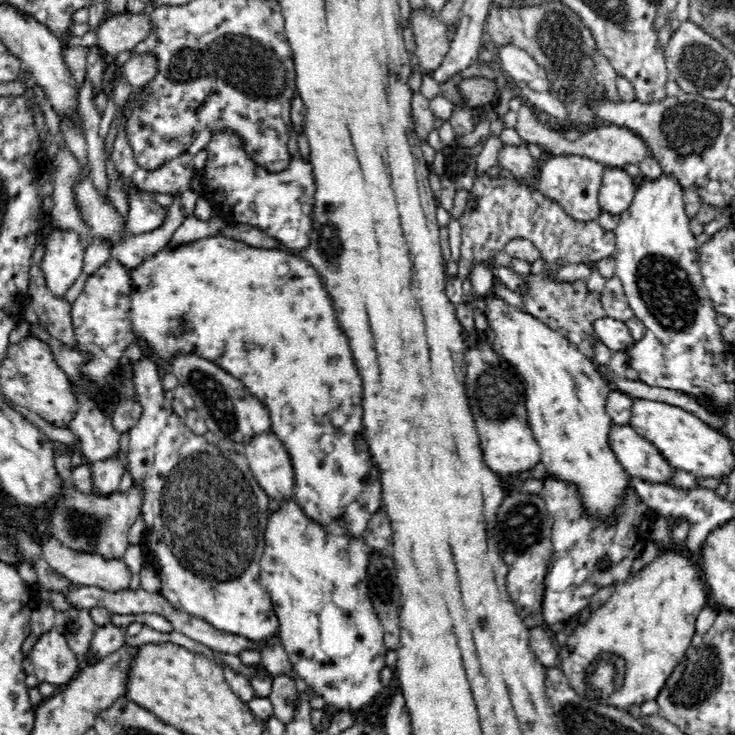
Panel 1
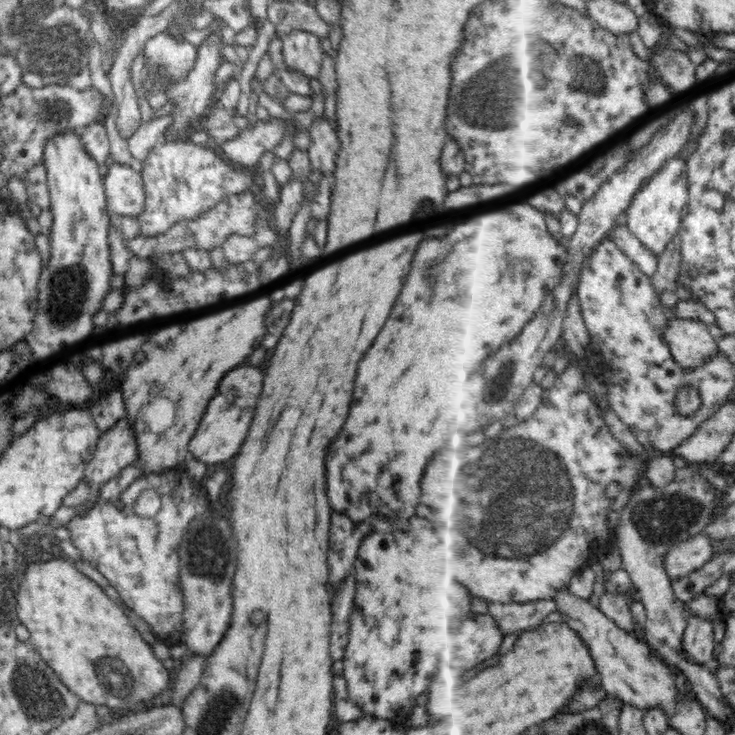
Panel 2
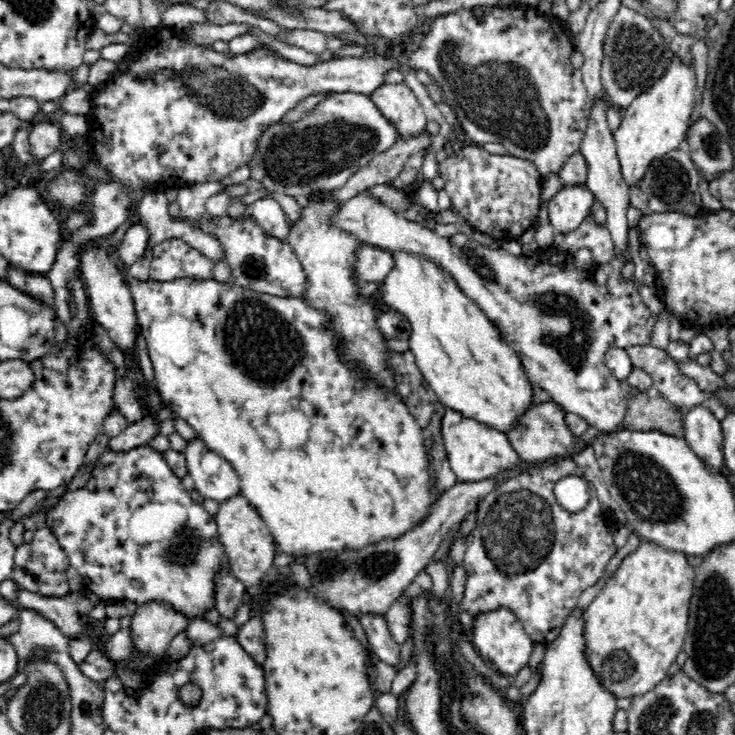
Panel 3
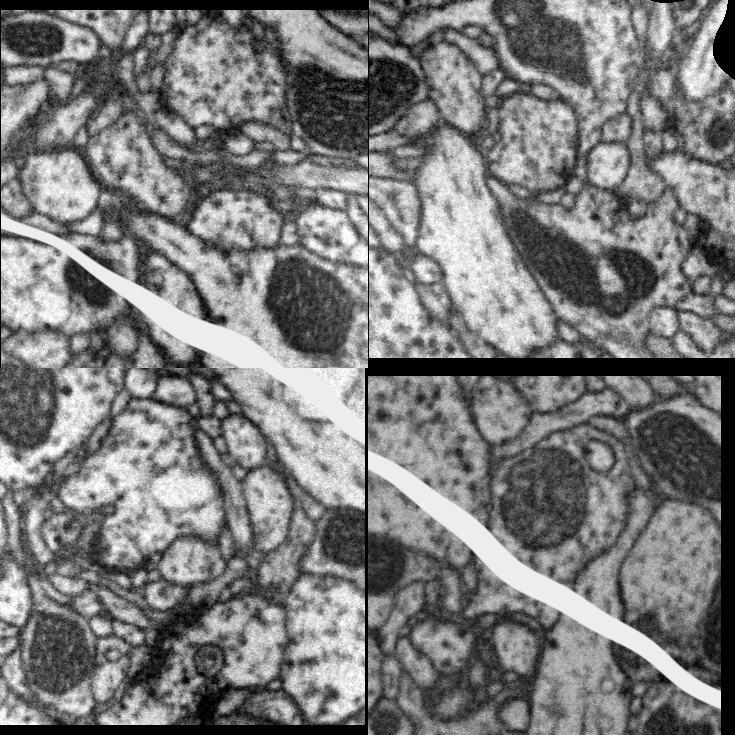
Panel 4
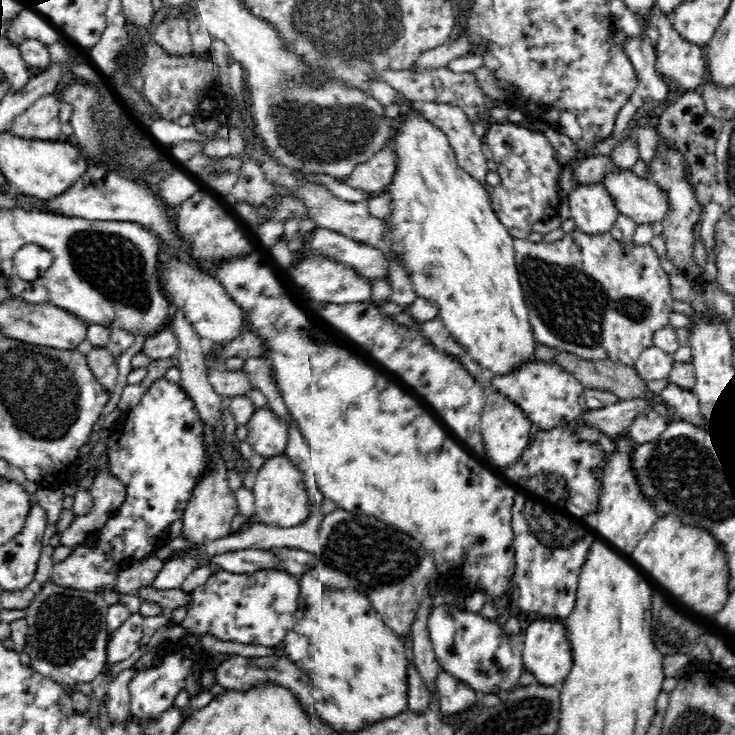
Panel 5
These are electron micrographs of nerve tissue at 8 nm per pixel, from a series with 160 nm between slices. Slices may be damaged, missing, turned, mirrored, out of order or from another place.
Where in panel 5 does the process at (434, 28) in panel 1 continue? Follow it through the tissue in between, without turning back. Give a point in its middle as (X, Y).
(466, 146)

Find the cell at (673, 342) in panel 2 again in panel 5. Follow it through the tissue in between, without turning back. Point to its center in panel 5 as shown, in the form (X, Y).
(42, 324)

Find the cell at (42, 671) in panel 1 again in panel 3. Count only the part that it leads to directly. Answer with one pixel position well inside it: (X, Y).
(0, 660)

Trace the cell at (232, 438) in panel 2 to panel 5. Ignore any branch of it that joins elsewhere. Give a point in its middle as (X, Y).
(506, 432)

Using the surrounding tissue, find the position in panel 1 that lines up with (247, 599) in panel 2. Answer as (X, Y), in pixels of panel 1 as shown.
(485, 579)

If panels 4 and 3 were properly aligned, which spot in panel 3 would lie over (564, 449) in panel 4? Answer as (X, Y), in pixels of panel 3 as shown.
(536, 481)

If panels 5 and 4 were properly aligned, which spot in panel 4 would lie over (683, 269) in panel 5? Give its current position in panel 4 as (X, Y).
(692, 225)

